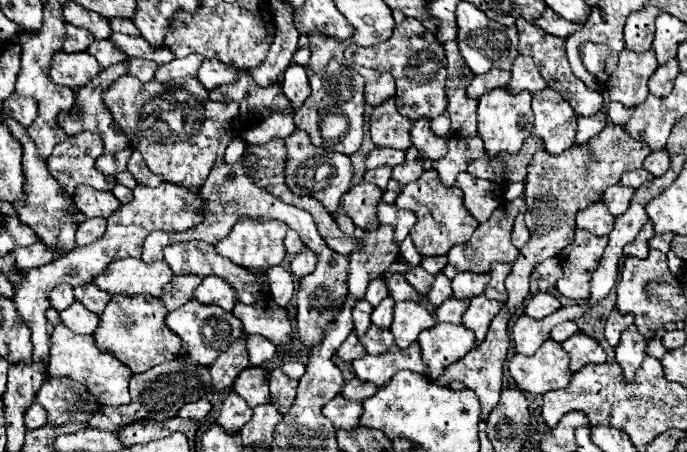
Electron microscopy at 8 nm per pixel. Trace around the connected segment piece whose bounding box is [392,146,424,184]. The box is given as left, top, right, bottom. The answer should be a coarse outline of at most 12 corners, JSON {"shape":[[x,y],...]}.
{"shape":[[412,146],[404,164],[394,166],[392,178],[400,184],[418,180],[424,162]]}

